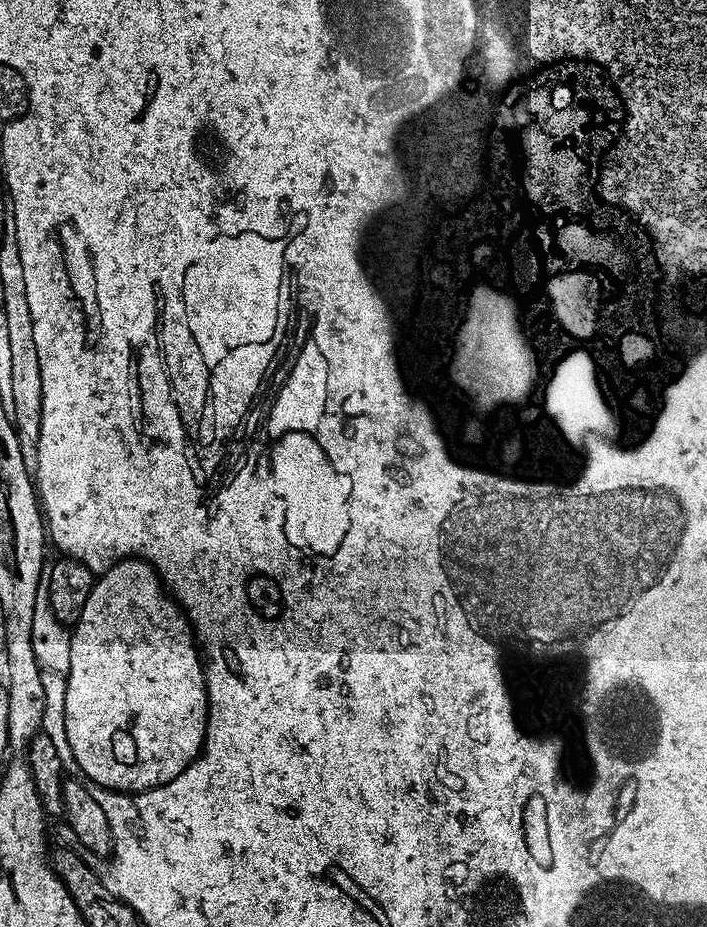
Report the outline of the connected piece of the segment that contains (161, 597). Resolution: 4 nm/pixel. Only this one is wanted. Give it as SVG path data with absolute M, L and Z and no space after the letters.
M129 558L119 560L103 573L93 583L90 598L86 598L86 607L82 609L78 622L71 629L71 634L70 670L65 692L65 724L66 736L69 738L70 750L76 760L77 769L80 772L84 771L83 775L97 788L111 788L114 792L129 794L144 792L148 788L157 788L178 778L178 774L182 774L182 770L192 765L193 760L200 755L200 750L204 747L204 735L208 725L208 687L204 681L204 666L200 649L188 617L179 603L162 587L160 576L151 564L147 564L145 560Z

